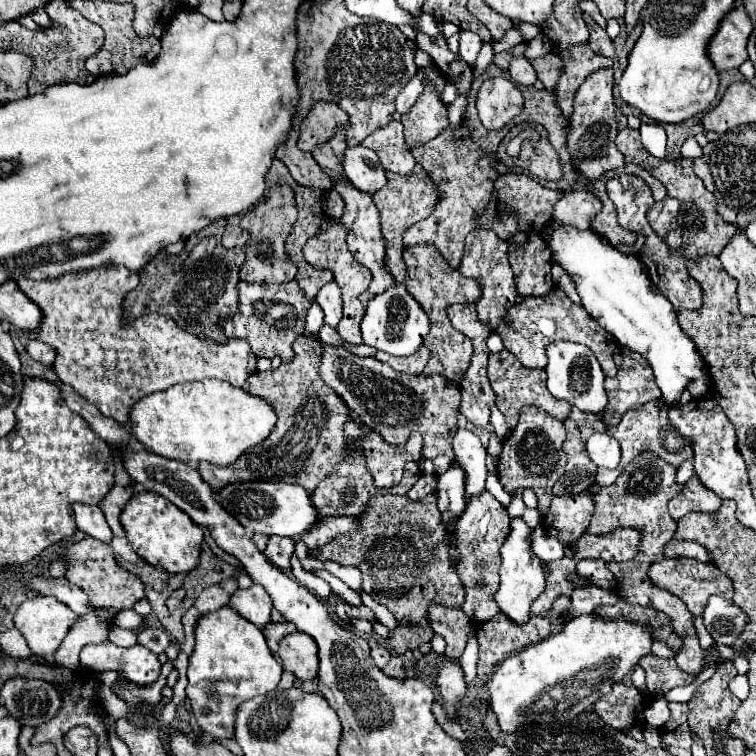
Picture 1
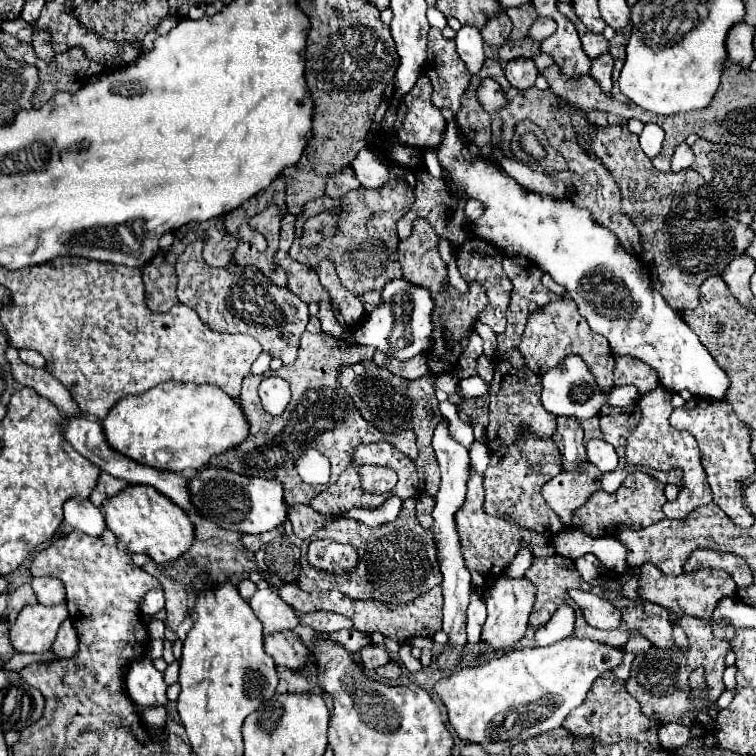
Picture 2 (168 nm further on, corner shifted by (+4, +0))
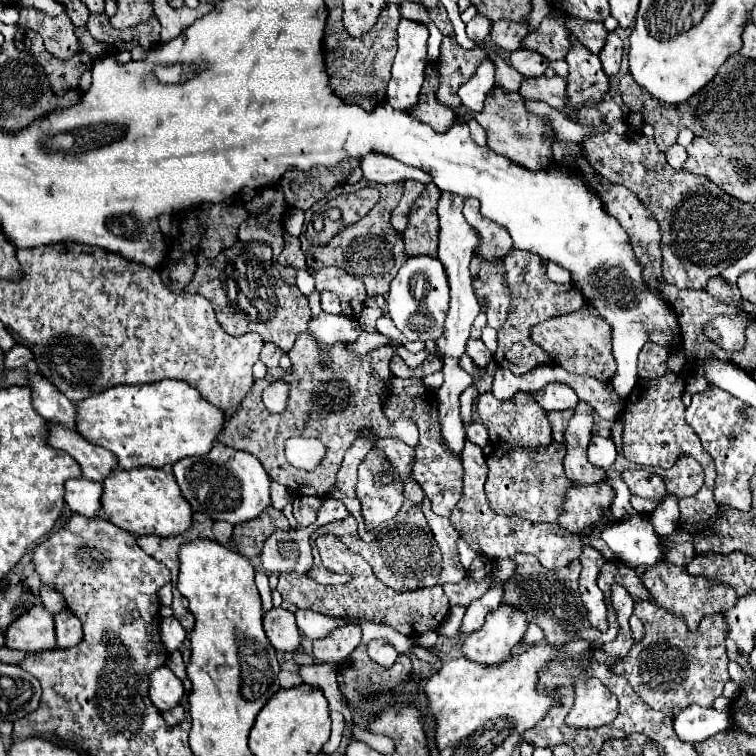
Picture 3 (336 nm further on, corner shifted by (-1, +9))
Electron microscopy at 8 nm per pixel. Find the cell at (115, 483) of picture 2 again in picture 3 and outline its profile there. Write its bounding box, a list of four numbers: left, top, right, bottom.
[51,425,117,483]

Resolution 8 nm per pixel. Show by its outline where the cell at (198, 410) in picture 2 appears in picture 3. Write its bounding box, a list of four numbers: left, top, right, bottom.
[77,379,227,469]

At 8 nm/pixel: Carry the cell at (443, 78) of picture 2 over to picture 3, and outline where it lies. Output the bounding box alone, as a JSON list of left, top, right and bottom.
[435,35,487,111]

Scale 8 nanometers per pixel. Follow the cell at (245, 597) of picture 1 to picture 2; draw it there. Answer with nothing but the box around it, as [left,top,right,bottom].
[248,588,298,634]

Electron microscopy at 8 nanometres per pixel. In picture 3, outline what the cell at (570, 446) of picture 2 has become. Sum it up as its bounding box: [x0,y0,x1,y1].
[549,411,573,443]

